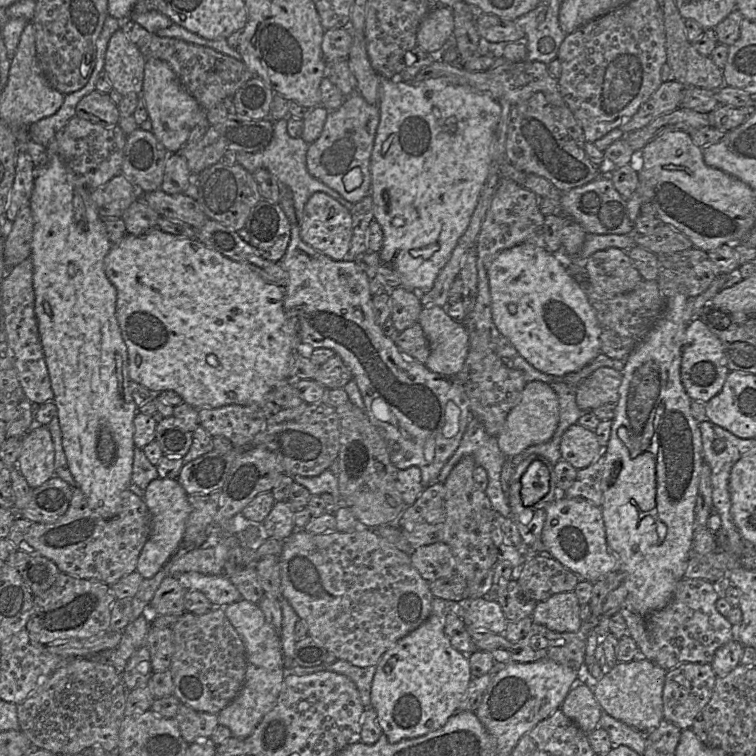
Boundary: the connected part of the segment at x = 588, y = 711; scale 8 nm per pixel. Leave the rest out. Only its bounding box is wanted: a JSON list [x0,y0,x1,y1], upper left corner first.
[560,684,602,734]

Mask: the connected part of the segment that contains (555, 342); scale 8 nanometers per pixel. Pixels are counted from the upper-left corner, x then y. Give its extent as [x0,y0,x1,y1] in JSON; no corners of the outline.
[487,243,601,377]

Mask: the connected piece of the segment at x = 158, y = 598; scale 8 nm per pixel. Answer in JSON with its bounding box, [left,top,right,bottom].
[149,576,186,615]

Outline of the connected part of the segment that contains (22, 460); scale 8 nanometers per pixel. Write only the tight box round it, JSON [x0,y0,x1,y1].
[17,424,54,489]

